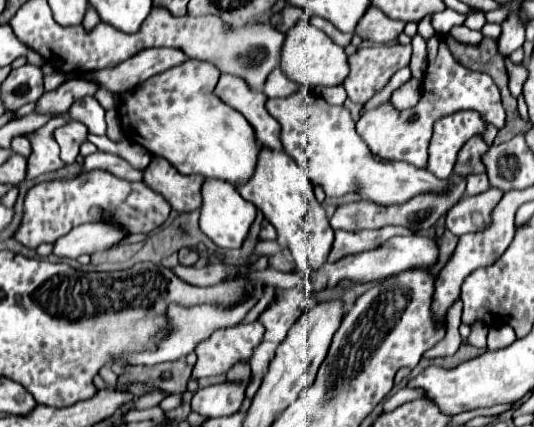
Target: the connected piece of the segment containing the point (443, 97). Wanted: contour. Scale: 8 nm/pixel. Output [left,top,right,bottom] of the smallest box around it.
[358,36,506,168]

